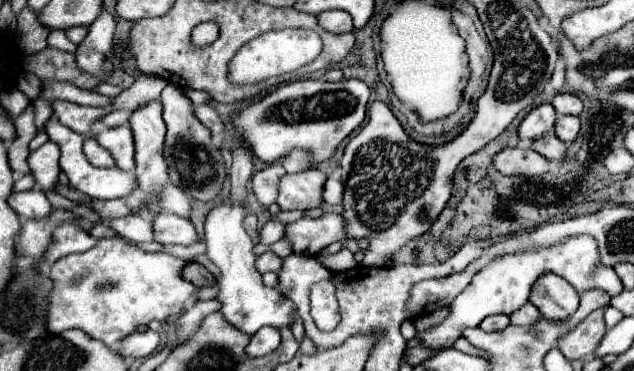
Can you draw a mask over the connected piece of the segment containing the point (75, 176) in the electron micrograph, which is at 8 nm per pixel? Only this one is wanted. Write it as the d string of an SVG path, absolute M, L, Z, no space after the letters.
M51 117L47 123L45 123L45 131L49 135L51 141L59 143L61 155L59 159L60 169L69 175L69 183L71 187L79 189L81 193L93 197L93 199L117 199L117 197L129 197L135 189L137 189L137 183L135 183L135 175L133 173L127 173L127 171L121 171L121 169L99 169L95 165L91 165L83 153L83 135L77 135L75 131L71 131L69 127L65 127L57 117Z

